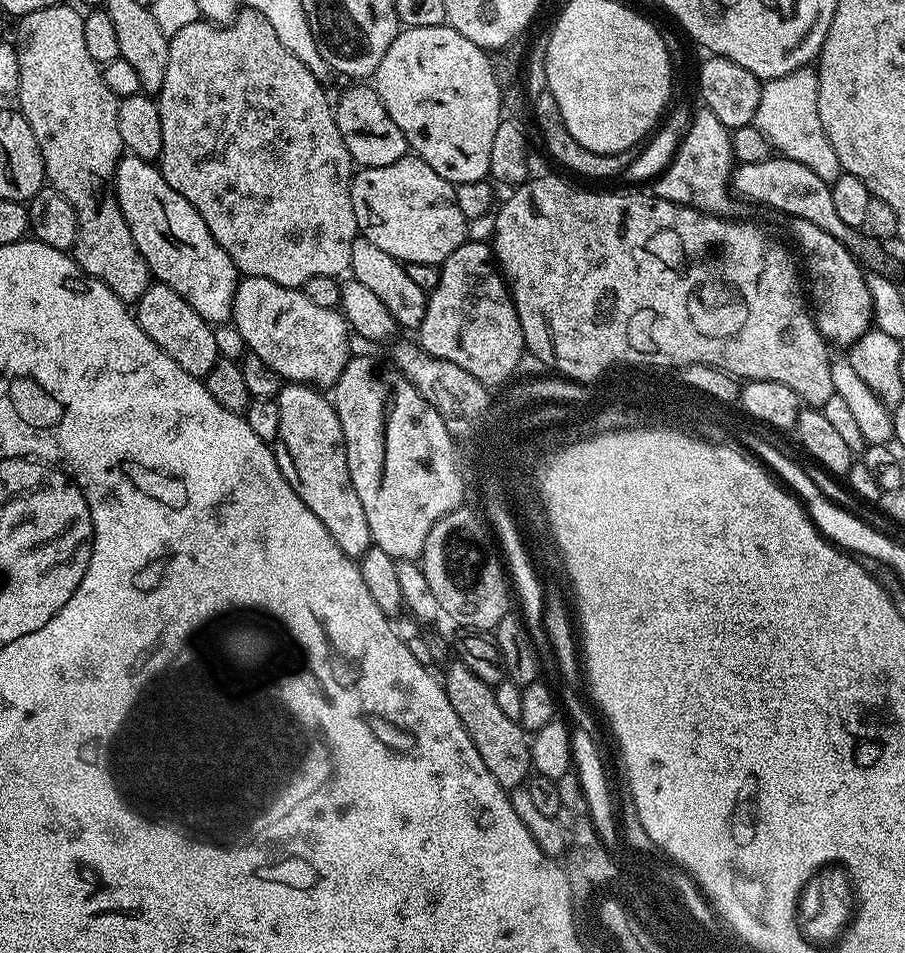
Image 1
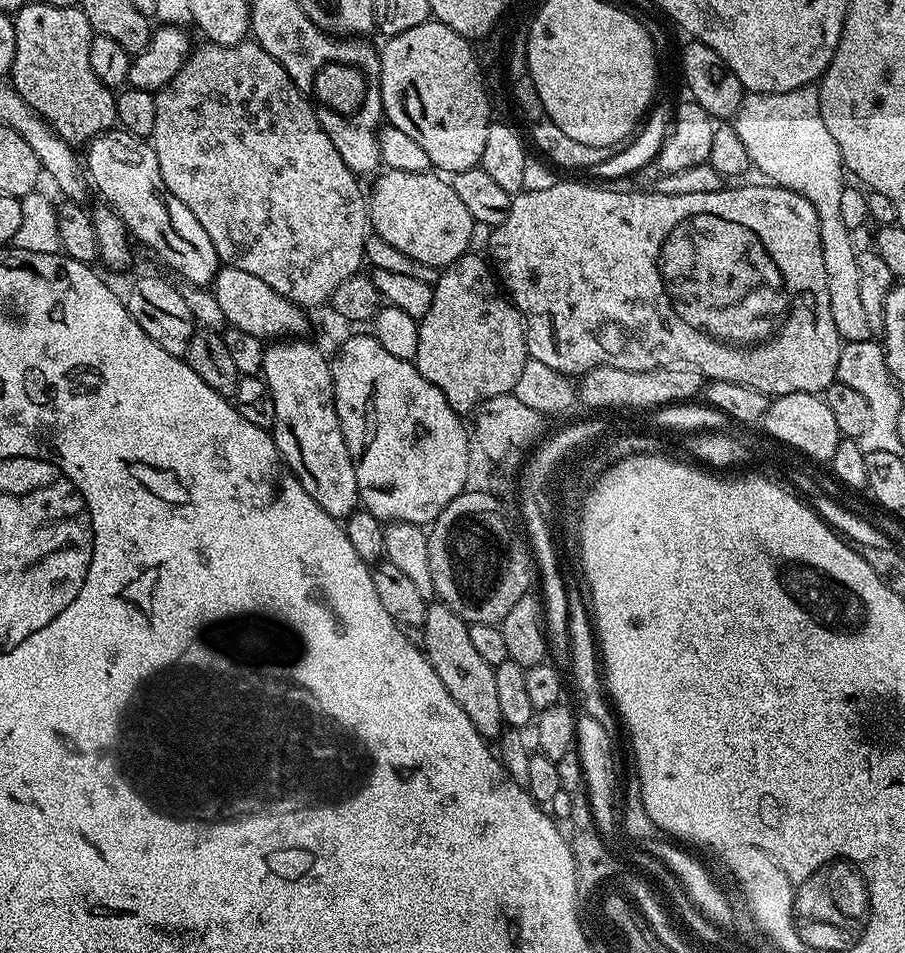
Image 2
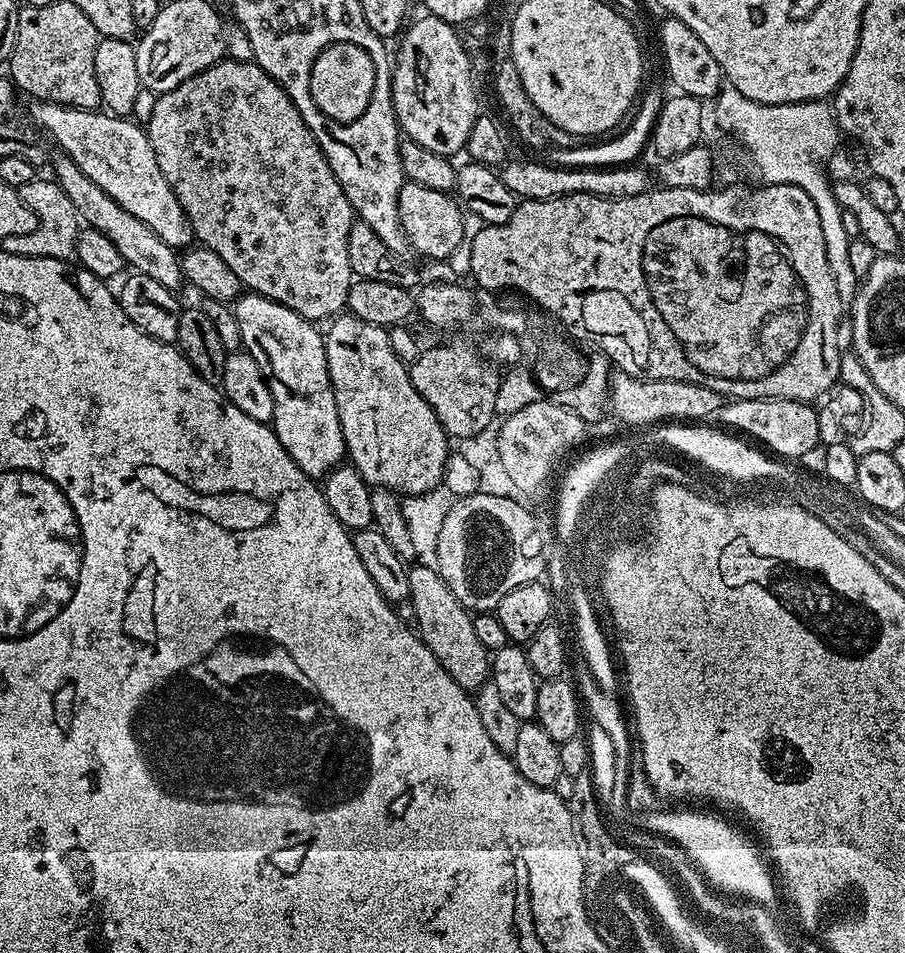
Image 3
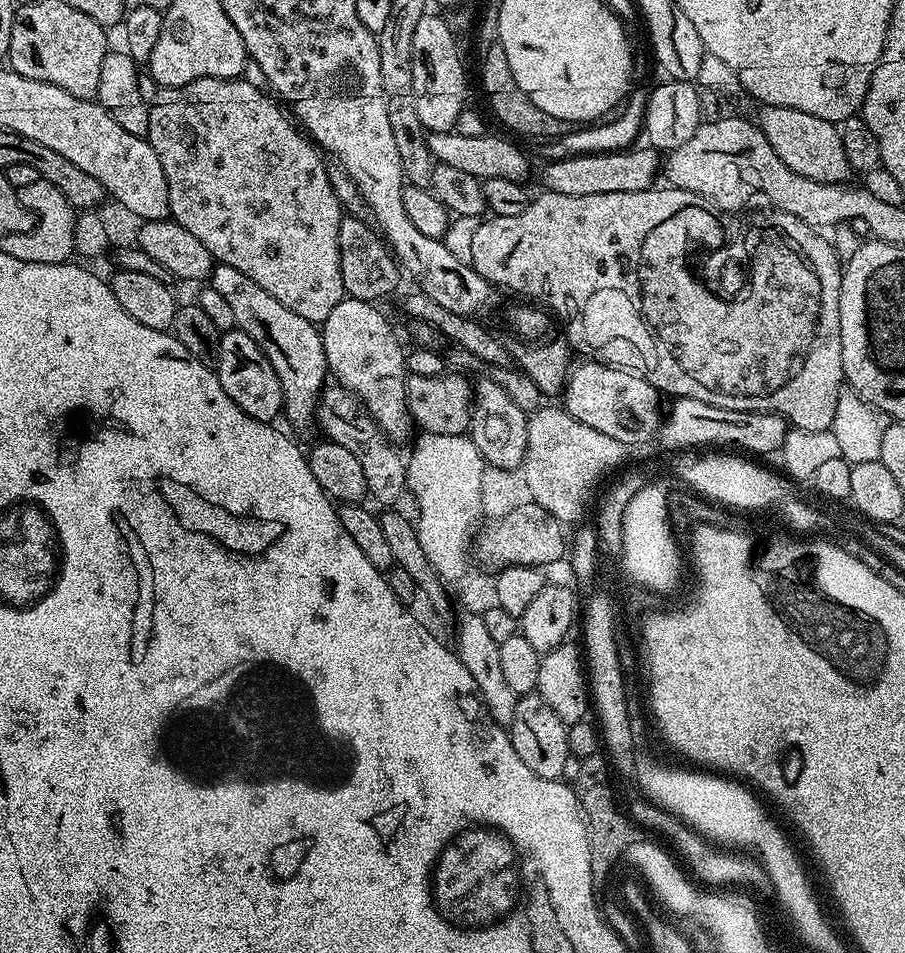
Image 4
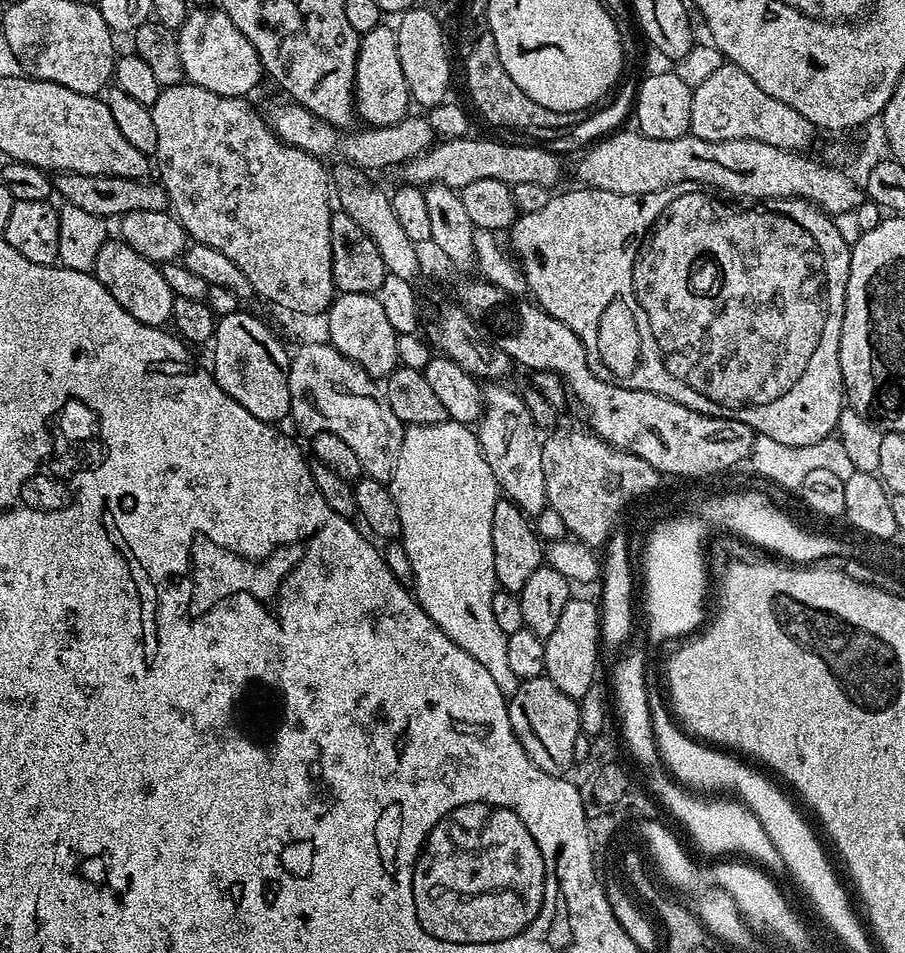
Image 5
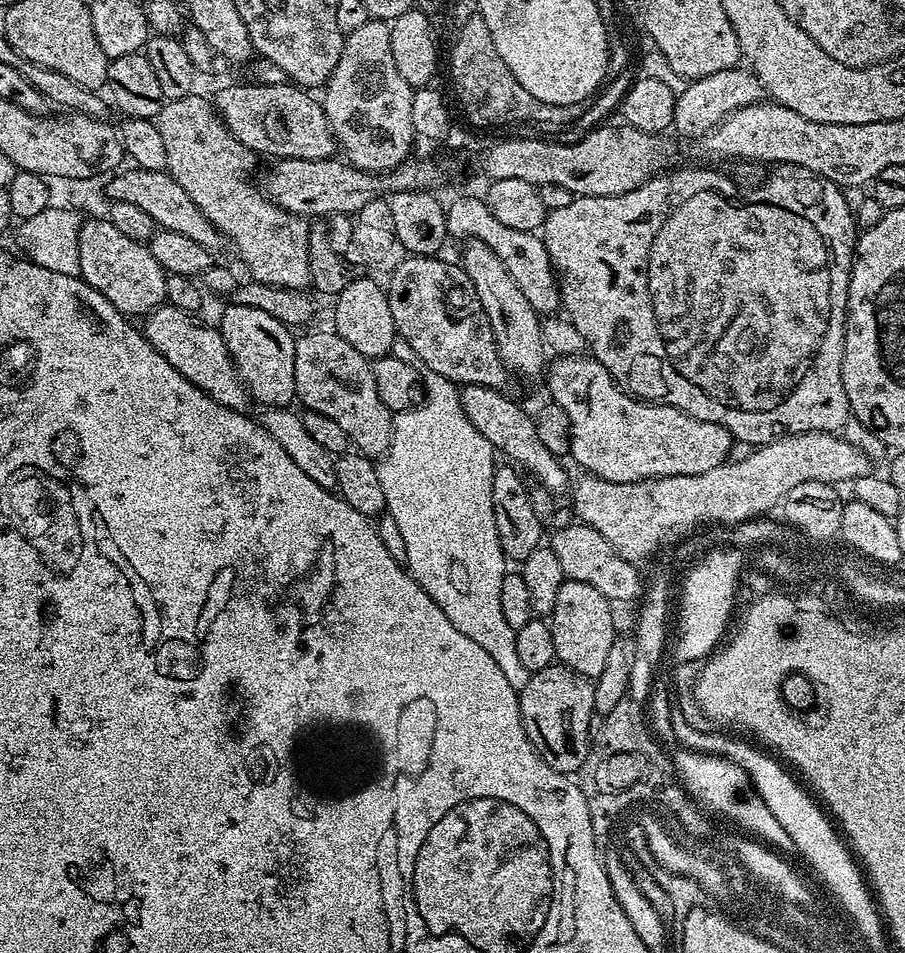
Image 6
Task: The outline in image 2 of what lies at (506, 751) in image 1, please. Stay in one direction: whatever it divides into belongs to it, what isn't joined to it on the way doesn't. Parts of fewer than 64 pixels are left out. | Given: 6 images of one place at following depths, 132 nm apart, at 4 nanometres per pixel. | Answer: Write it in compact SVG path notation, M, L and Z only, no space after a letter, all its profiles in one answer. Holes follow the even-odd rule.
M439 602L429 603L423 625L425 646L422 651L430 666L434 666L434 674L442 678L442 686L450 690L450 698L454 698L454 702L458 702L458 706L466 710L466 718L474 722L474 730L478 730L480 736L492 742L506 728L502 718L502 706L498 702L498 686L494 682L496 670L494 665L486 662L486 658L482 658L482 654L478 654L478 649L470 638L468 626L468 621L454 614L450 606Z

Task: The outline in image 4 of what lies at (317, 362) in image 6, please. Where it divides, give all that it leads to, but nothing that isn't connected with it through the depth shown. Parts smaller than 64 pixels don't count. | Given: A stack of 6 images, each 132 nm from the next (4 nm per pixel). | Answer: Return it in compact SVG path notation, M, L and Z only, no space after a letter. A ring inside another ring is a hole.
M328 386L320 393L320 402L316 410L318 428L324 431L327 439L338 442L338 446L346 446L358 457L362 471L366 473L368 496L376 499L380 506L396 506L400 495L405 495L408 486L408 466L405 457L395 443L384 435L384 431L376 425L374 419L354 392L348 392L339 386Z

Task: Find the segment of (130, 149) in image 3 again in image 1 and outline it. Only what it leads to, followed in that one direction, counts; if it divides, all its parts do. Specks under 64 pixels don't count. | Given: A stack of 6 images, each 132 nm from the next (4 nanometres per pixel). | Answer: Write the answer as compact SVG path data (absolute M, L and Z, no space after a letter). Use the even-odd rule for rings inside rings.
M131 154L121 155L114 181L116 201L130 226L130 234L159 283L170 286L202 314L208 324L227 324L232 319L238 273L234 262L210 234L202 214L162 178L155 163Z

